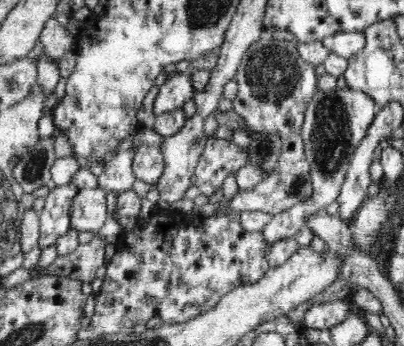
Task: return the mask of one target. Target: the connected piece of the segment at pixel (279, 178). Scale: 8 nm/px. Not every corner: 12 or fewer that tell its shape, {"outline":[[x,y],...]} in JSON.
{"outline":[[263,36],[237,72],[235,112],[282,154],[229,203],[274,217],[313,194],[301,133],[319,91],[295,43]]}

